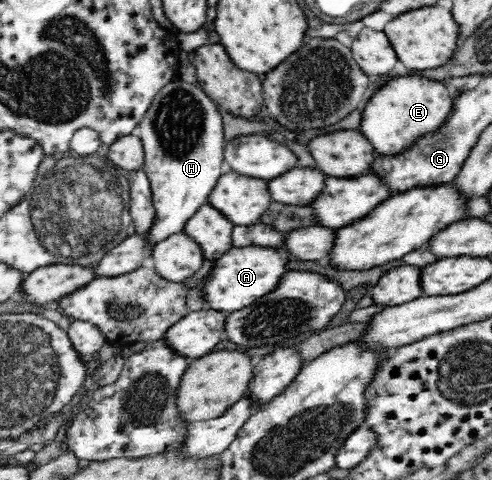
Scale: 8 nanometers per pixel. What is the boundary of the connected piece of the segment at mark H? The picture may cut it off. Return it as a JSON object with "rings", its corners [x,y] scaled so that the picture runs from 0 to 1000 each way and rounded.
{"rings":[[[354,165],[339,171],[313,198],[313,206],[280,260],[276,279],[291,296],[295,340],[289,356],[299,365],[311,392],[311,429],[319,442],[319,465],[295,485],[295,496],[315,515],[323,500],[343,488],[372,481],[380,458],[409,431],[425,425],[425,406],[439,392],[449,369],[449,344],[457,335],[457,265],[441,215],[400,173]]]}

